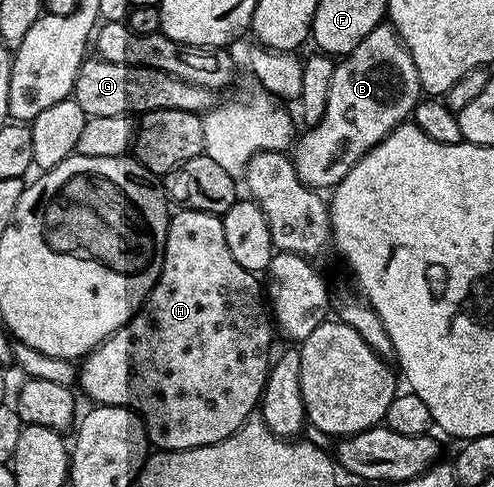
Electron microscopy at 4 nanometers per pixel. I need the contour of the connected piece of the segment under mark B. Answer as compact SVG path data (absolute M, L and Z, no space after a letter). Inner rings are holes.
M381 24L353 48L353 52L346 55L336 65L329 84L328 103L325 104L325 114L316 126L310 127L307 134L300 133L293 146L293 161L295 172L301 181L313 190L320 192L334 188L339 181L365 156L372 146L376 146L386 134L391 133L396 126L402 126L414 115L415 106L421 100L421 87L417 68L403 47L403 41L395 27Z

